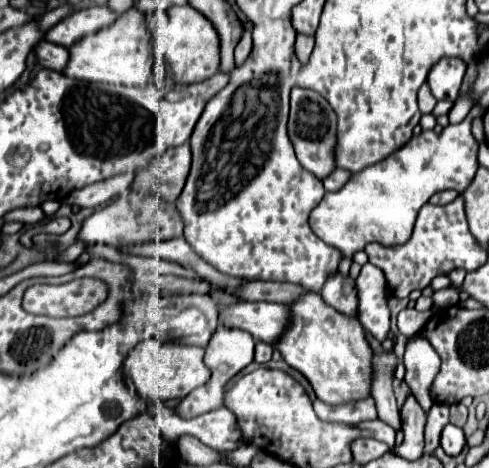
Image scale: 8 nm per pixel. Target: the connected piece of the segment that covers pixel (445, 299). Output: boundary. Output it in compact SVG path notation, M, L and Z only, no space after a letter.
M446 287L446 289L440 289L434 293L434 303L438 307L448 307L448 305L456 305L458 303L458 295L460 295L460 289L456 287Z

